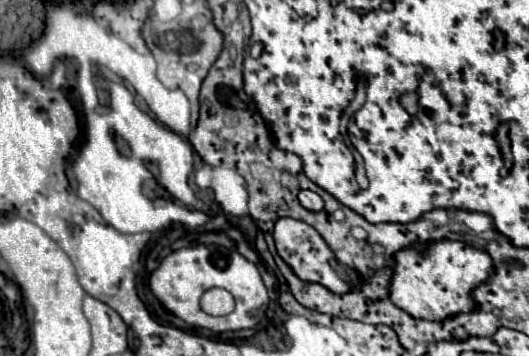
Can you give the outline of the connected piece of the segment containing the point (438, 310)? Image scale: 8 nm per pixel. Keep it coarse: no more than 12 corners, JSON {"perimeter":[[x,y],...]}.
{"perimeter":[[442,239],[394,255],[390,301],[414,319],[474,311],[486,251]]}

